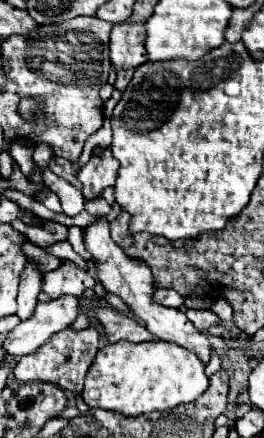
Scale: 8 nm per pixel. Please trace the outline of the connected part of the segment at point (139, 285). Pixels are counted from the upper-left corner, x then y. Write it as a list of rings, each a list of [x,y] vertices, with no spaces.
[[[97,218],[97,222],[89,228],[85,228],[85,248],[95,256],[95,260],[99,262],[97,270],[99,270],[99,278],[101,278],[101,284],[105,286],[107,292],[119,296],[121,300],[125,300],[133,314],[145,322],[147,330],[157,336],[159,340],[165,340],[165,342],[173,342],[177,346],[183,346],[191,352],[195,352],[199,356],[199,360],[203,364],[209,362],[211,358],[211,342],[209,338],[199,332],[191,322],[189,318],[181,312],[181,310],[175,310],[175,308],[163,308],[159,304],[155,304],[151,298],[153,298],[153,274],[149,270],[149,266],[143,266],[141,262],[131,262],[127,258],[127,254],[111,240],[109,236],[109,222],[103,220],[103,218]]]

